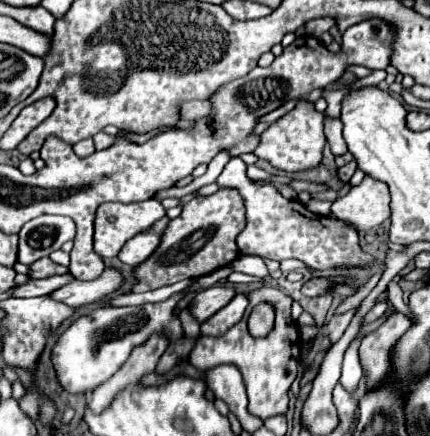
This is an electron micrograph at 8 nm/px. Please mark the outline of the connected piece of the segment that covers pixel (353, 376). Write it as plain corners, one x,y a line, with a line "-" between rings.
361,339
353,341
347,351
345,351
345,359
343,359
343,375
341,375
341,385
353,393
359,385
359,379
361,379
361,365
359,365
359,355
357,355
357,349
359,349
359,343

